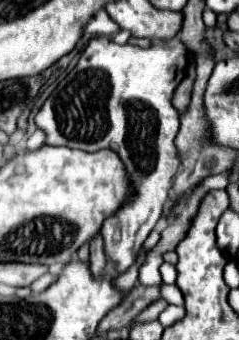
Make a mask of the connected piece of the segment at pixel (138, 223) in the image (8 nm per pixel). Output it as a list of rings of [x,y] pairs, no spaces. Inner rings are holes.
[[[179,35],[171,41],[153,41],[149,49],[135,45],[115,45],[109,37],[95,37],[89,41],[75,69],[65,77],[63,83],[49,95],[49,99],[39,109],[35,123],[39,129],[47,133],[49,145],[63,145],[81,151],[99,151],[113,149],[123,159],[129,179],[133,185],[133,197],[127,207],[119,209],[113,217],[103,223],[101,235],[105,245],[105,255],[117,269],[117,273],[125,273],[139,255],[139,249],[155,223],[161,219],[163,209],[169,199],[171,179],[179,171],[179,157],[175,149],[175,135],[179,131],[179,113],[175,111],[171,99],[185,77],[187,69],[187,47],[183,47]]]

